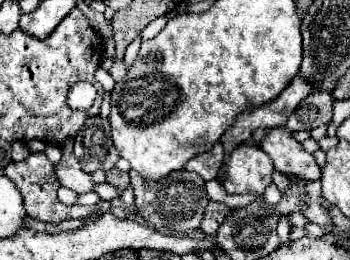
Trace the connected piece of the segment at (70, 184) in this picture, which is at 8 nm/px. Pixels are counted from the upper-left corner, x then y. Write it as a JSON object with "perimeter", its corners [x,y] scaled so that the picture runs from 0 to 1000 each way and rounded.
{"perimeter":[[[194,546],[194,585],[177,600],[177,615],[154,638],[160,685],[171,700],[171,715],[189,715],[211,738],[257,738],[269,700],[257,685],[257,669],[234,662],[229,623],[217,615],[217,600],[206,592],[206,546]]]}

